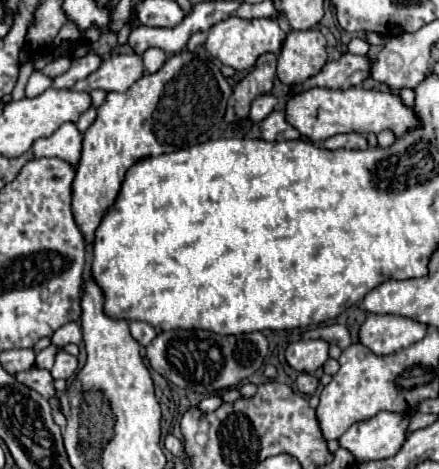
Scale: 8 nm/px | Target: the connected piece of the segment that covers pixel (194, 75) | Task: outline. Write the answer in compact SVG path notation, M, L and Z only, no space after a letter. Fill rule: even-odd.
M190 50L168 56L158 72L144 74L126 92L106 94L94 124L84 132L82 158L72 186L72 212L88 242L94 240L94 228L98 228L102 212L114 204L126 170L144 156L176 152L184 142L190 148L210 140L218 130L218 116L226 112L230 94L232 86L220 68Z

